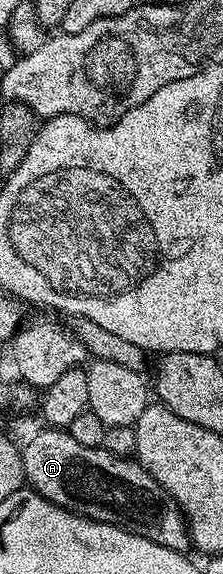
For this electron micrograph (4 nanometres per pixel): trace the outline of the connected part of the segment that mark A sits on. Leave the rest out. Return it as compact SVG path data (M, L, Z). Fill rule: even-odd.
M42 427L27 445L21 446L21 451L26 485L44 499L59 505L61 509L66 509L70 513L80 513L84 517L91 517L94 521L119 525L121 529L140 535L160 547L175 549L177 553L186 553L191 548L190 530L178 504L159 487L156 479L152 479L152 475L143 465L139 465L137 460L117 457L104 448L83 447L62 427ZM118 497L126 501L126 509L130 513L118 513Z

